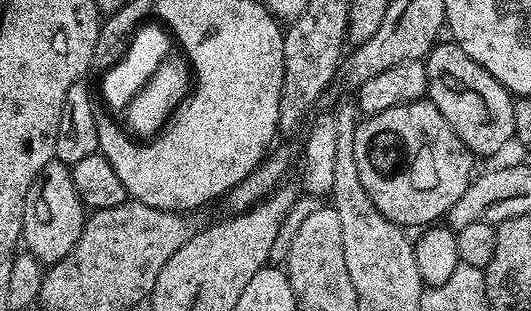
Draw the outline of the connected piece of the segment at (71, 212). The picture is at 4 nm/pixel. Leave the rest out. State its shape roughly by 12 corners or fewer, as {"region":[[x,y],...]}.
{"region":[[49,161],[27,191],[24,248],[53,265],[87,210],[72,168]]}

